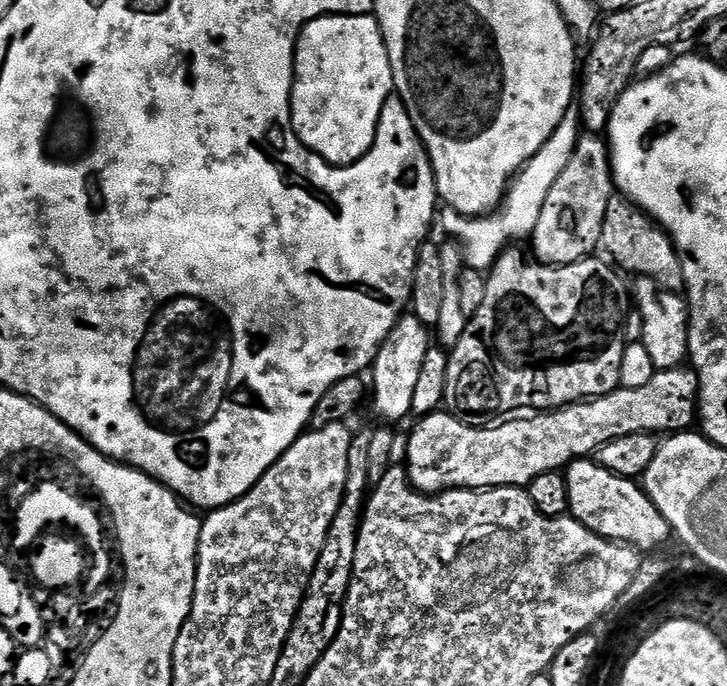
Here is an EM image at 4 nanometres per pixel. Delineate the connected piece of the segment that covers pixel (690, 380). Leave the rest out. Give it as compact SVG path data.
M681 366L654 374L646 386L637 388L615 388L610 394L598 396L594 400L582 400L579 404L569 404L547 414L532 414L529 420L508 418L495 426L476 428L470 422L459 420L447 410L437 410L417 419L416 429L407 433L408 481L413 489L425 494L451 492L453 488L514 488L526 486L538 474L567 469L573 460L591 457L606 442L622 438L626 434L651 432L653 434L673 434L691 429L698 420L700 383L691 367Z

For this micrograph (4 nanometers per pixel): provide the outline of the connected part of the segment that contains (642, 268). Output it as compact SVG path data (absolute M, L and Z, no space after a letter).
M613 194L610 198L610 202L606 206L606 218L602 218L602 238L600 243L603 251L608 251L606 253L607 259L621 273L629 274L628 272L632 272L633 277L645 276L653 280L658 286L662 286L671 292L683 293L685 291L682 262L680 261L680 255L676 253L676 247L672 245L672 239L648 213L639 208L638 205L633 204L627 196Z

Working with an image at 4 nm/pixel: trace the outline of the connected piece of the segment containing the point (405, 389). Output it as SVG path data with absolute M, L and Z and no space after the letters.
M405 314L397 320L394 330L386 338L386 342L378 350L376 361L370 369L370 388L376 391L376 412L384 420L404 420L413 415L414 386L418 383L418 377L422 370L422 362L426 362L426 354L430 347L430 328L416 316Z

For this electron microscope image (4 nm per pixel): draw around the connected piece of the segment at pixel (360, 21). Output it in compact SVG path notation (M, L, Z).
M328 15L310 21L296 44L291 120L296 137L333 167L344 167L369 152L377 134L382 107L393 95L393 68L375 15Z

